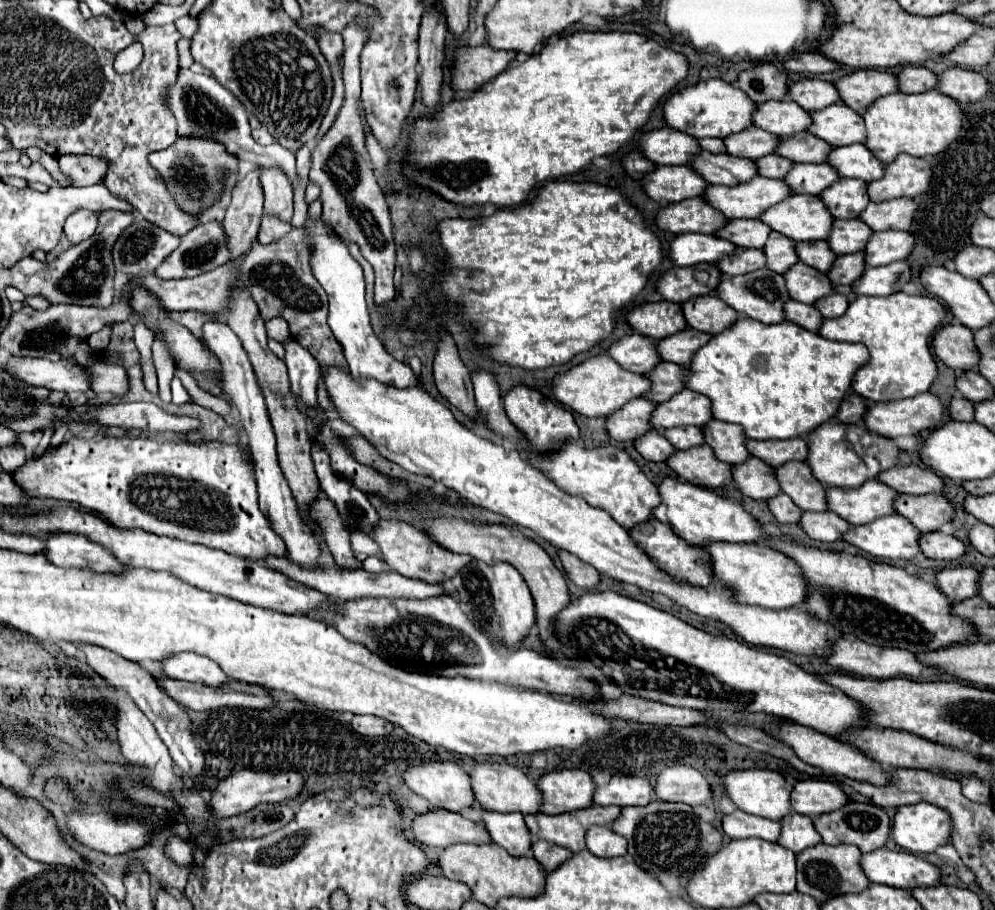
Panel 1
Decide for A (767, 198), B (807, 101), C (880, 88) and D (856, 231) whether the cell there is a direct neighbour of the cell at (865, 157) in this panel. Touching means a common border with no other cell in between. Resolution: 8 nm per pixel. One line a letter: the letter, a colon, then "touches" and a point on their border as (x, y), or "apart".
A: apart
B: apart
C: apart
D: apart

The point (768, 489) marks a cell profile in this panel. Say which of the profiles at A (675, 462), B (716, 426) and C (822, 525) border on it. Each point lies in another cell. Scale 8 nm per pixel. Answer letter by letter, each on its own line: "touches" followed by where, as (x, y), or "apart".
A: touches (729, 473)
B: touches (742, 462)
C: apart

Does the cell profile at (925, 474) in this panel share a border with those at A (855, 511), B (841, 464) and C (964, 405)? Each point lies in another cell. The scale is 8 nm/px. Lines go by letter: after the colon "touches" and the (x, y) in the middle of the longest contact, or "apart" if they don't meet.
A: touches (887, 485)
B: touches (886, 469)
C: apart

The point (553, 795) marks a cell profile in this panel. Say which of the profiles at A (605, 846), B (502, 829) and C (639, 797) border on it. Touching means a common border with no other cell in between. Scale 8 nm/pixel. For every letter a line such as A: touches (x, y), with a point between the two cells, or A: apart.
A: apart
B: apart
C: touches (592, 795)

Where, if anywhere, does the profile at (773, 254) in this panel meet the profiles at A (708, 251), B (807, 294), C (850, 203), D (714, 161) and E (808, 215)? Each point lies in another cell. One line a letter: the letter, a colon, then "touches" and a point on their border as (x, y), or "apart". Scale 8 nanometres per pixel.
A: apart
B: touches (789, 267)
C: apart
D: apart
E: touches (783, 235)

